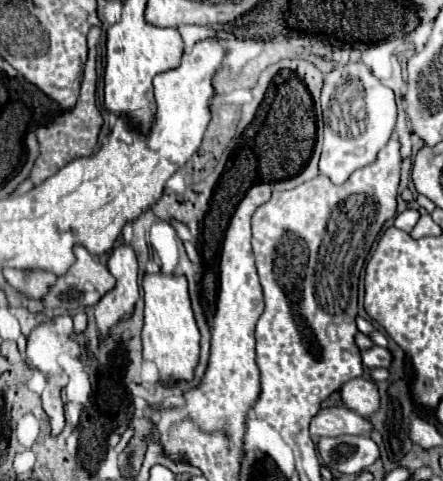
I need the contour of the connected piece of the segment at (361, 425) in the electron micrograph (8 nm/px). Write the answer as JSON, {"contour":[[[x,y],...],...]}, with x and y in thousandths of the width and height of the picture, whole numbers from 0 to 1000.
{"contour":[[[781,846],[722,850],[700,879],[700,904],[709,913],[754,909],[754,904],[817,904],[822,896],[835,892],[840,884],[822,867]]]}

